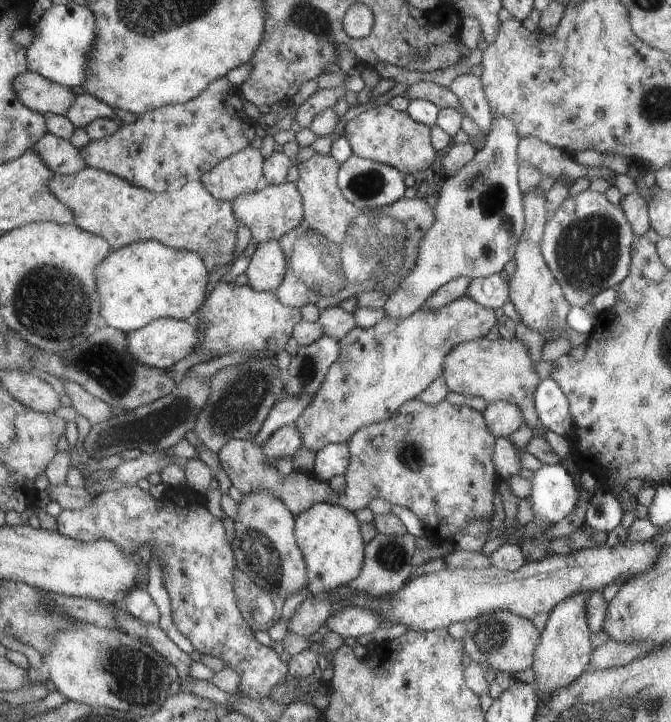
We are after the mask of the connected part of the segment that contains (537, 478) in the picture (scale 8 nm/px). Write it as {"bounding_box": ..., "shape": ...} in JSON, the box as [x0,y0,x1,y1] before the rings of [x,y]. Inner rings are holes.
{"bounding_box":[527,463,578,526],"shape":[[[543,463],[542,467],[533,473],[533,476],[530,478],[532,490],[530,490],[527,498],[534,513],[534,520],[549,523],[549,526],[550,524],[554,525],[573,512],[574,506],[576,506],[576,498],[578,498],[576,484],[574,484],[572,476],[560,466],[560,463]]]}

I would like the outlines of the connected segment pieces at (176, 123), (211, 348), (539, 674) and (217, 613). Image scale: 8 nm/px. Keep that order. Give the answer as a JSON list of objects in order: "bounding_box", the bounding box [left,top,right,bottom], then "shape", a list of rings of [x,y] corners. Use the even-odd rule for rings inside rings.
[{"bounding_box":[81,77,256,192],"shape":[[[226,77],[217,78],[189,102],[168,104],[140,115],[133,124],[120,125],[118,130],[106,138],[91,140],[81,149],[86,167],[124,178],[135,186],[151,192],[175,192],[192,180],[202,178],[221,160],[242,151],[256,136],[256,123],[244,112],[245,100],[239,88],[230,84]]]},{"bounding_box":[191,281,302,358],"shape":[[[220,281],[191,319],[198,331],[194,351],[208,358],[234,352],[245,355],[272,351],[277,354],[285,350],[294,328],[302,320],[300,310],[282,304],[274,291],[256,292],[248,285],[236,286]]]},{"bounding_box":[532,592,593,704],"shape":[[[580,592],[576,596],[562,600],[549,613],[548,622],[542,630],[541,643],[534,652],[534,668],[532,668],[535,672],[533,686],[536,688],[540,704],[546,704],[546,700],[550,700],[554,692],[558,692],[560,688],[567,688],[588,670],[590,656],[593,655],[590,643],[592,632],[586,616],[586,600],[589,597],[590,594]]]},{"bounding_box":[58,487,289,700],"shape":[[[123,487],[110,492],[100,492],[92,498],[88,508],[82,510],[62,509],[58,516],[59,532],[80,542],[96,542],[96,540],[110,540],[122,552],[137,554],[140,546],[150,546],[150,554],[158,557],[159,566],[162,568],[162,584],[172,605],[172,621],[178,632],[181,632],[192,643],[194,650],[202,654],[222,659],[226,668],[238,672],[238,691],[246,694],[252,700],[262,700],[271,696],[272,690],[282,681],[289,678],[288,662],[282,662],[281,655],[260,644],[254,638],[252,625],[242,616],[240,606],[237,605],[234,594],[234,558],[232,548],[228,544],[223,522],[210,513],[206,506],[188,500],[184,490],[176,490],[175,500],[168,498],[154,498],[150,492],[134,487]]]}]

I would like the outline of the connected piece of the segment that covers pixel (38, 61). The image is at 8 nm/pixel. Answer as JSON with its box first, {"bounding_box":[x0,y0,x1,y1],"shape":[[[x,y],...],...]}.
{"bounding_box":[27,1,97,86],"shape":[[[73,1],[64,5],[56,4],[43,12],[33,29],[36,40],[32,42],[32,46],[27,47],[30,71],[38,72],[62,86],[81,86],[86,80],[86,60],[94,45],[94,32],[97,31],[94,13]]]}

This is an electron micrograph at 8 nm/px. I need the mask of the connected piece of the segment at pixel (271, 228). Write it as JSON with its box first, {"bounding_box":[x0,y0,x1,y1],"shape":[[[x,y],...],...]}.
{"bounding_box":[232,182,304,243],"shape":[[[294,182],[269,184],[258,192],[244,192],[232,200],[234,216],[242,220],[250,229],[252,238],[258,243],[278,240],[280,236],[290,234],[302,223],[304,201],[297,184]]]}

